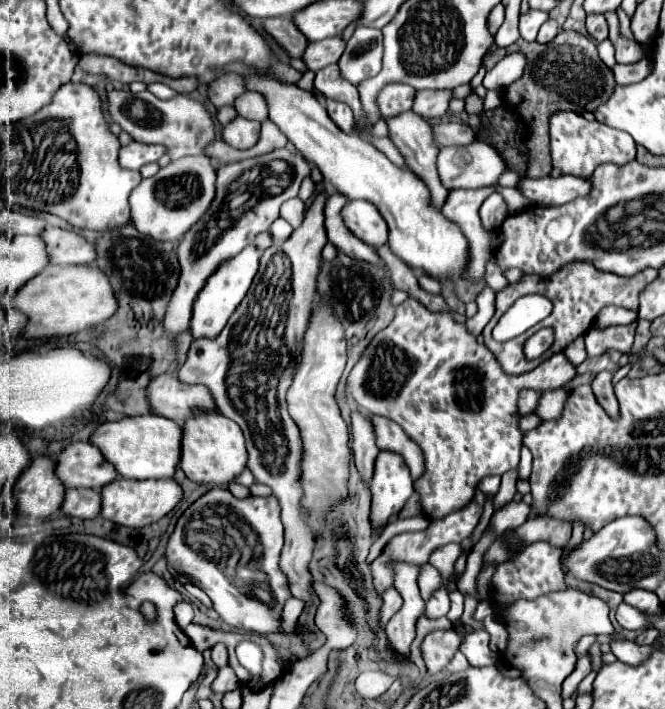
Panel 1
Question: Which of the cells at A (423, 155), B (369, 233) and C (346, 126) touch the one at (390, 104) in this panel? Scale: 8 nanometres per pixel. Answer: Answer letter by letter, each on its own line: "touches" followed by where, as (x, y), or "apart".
A: touches (399, 114)
B: apart
C: apart

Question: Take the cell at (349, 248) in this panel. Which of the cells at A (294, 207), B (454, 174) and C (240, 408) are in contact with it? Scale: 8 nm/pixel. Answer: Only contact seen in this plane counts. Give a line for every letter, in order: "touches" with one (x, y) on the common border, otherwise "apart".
A: apart
B: apart
C: touches (324, 217)

